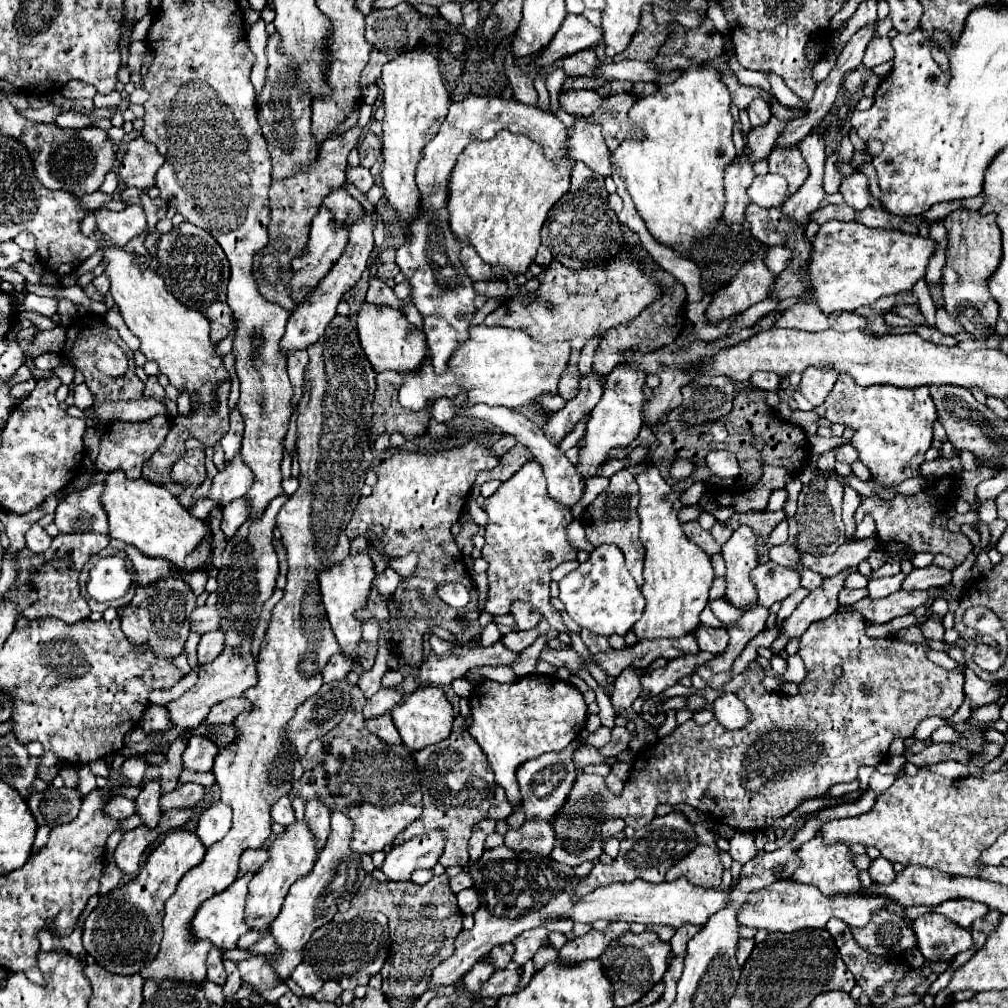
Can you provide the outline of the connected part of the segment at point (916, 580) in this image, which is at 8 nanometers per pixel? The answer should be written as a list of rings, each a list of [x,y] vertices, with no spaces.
[[[929,565],[925,569],[913,569],[907,575],[907,579],[903,581],[903,589],[905,591],[913,591],[913,589],[925,591],[925,589],[941,587],[941,585],[947,585],[947,583],[951,583],[951,571]]]

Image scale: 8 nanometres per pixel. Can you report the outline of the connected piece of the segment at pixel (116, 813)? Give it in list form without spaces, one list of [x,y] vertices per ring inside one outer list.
[[[119,795],[105,803],[105,813],[109,813],[109,817],[115,817],[115,819],[127,819],[135,813],[135,803]]]

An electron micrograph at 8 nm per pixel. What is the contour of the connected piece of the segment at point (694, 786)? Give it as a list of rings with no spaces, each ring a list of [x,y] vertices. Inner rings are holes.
[[[857,611],[839,613],[809,625],[809,629],[801,635],[799,655],[803,657],[805,667],[809,667],[809,677],[799,685],[797,695],[789,697],[785,693],[767,691],[761,683],[765,677],[763,667],[757,661],[751,661],[745,669],[747,683],[737,693],[737,697],[749,709],[749,725],[745,725],[745,729],[729,731],[721,727],[717,719],[705,725],[697,725],[693,719],[689,719],[669,737],[659,739],[637,753],[631,775],[625,781],[625,789],[619,797],[613,797],[603,777],[579,773],[567,803],[553,821],[557,839],[563,841],[569,853],[579,853],[589,847],[593,833],[599,829],[599,821],[621,817],[629,827],[641,829],[655,817],[655,807],[659,803],[693,805],[733,829],[767,829],[775,819],[791,813],[805,799],[823,797],[827,795],[829,787],[857,779],[861,765],[877,765],[887,755],[891,741],[897,737],[913,737],[915,727],[925,717],[937,715],[941,719],[951,719],[965,701],[965,677],[961,677],[959,671],[947,671],[931,663],[925,655],[925,645],[921,643],[907,645],[895,637],[867,637],[865,621]],[[837,665],[843,669],[843,677],[833,683],[833,669]]]

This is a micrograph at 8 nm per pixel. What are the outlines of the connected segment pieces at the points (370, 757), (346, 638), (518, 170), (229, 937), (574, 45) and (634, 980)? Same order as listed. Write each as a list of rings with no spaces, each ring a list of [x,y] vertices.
[[[353,685],[353,701],[345,713],[345,717],[341,719],[341,723],[327,733],[325,737],[321,737],[321,741],[313,741],[309,745],[309,751],[305,753],[305,757],[301,757],[301,765],[303,765],[303,777],[301,781],[293,783],[293,789],[287,793],[289,799],[303,799],[303,801],[311,801],[313,797],[317,797],[319,801],[325,801],[325,805],[329,805],[329,811],[337,809],[341,813],[345,813],[351,821],[353,821],[353,839],[351,839],[351,849],[355,853],[375,853],[375,851],[383,851],[385,845],[391,845],[393,839],[413,821],[421,815],[423,807],[421,807],[421,793],[415,793],[415,763],[413,763],[413,755],[405,745],[387,745],[381,743],[375,735],[371,735],[365,727],[363,727],[363,715],[361,709],[365,705],[365,697],[359,691],[357,685]]]
[[[349,555],[341,565],[335,565],[319,573],[319,587],[321,587],[327,619],[331,623],[333,635],[337,637],[341,653],[351,659],[357,659],[357,645],[361,641],[361,621],[355,617],[355,611],[367,605],[373,577],[375,577],[375,569],[369,555],[357,555],[357,557]]]
[[[501,131],[497,133],[497,137],[493,137],[491,141],[473,141],[471,145],[465,147],[465,151],[461,153],[461,157],[457,159],[457,165],[453,167],[453,173],[449,177],[449,205],[447,205],[447,211],[449,211],[449,225],[451,225],[451,231],[457,239],[461,239],[463,243],[471,245],[477,255],[487,261],[489,265],[493,265],[493,273],[495,273],[495,279],[493,281],[499,281],[499,279],[505,279],[507,273],[511,275],[521,275],[529,269],[529,265],[535,261],[535,253],[537,253],[537,247],[541,245],[541,227],[547,219],[547,213],[549,209],[569,191],[569,175],[571,175],[571,163],[567,159],[563,159],[561,163],[553,163],[545,157],[541,145],[537,145],[535,141],[531,141],[529,137],[525,135],[515,135],[511,131]]]
[[[251,873],[243,875],[241,879],[233,881],[233,885],[229,885],[229,889],[225,889],[217,897],[211,897],[209,901],[205,901],[205,905],[201,905],[201,909],[197,909],[193,921],[189,923],[193,939],[207,939],[219,951],[227,951],[227,949],[235,949],[237,947],[239,937],[249,931],[247,925],[245,925],[245,921],[243,921],[243,909],[245,909],[247,885],[249,885],[251,879],[253,879]]]
[[[567,15],[551,43],[541,51],[541,55],[531,63],[531,67],[549,67],[561,57],[569,53],[577,53],[581,49],[593,47],[603,39],[603,31],[591,25],[583,15]]]
[[[627,931],[625,935],[617,937],[617,941],[611,941],[609,949],[599,957],[603,971],[607,979],[611,981],[615,989],[615,1007],[627,1007],[635,1001],[639,1001],[645,993],[651,991],[651,987],[663,979],[667,971],[667,961],[669,961],[669,943],[661,941],[657,933],[643,931],[639,935]]]

